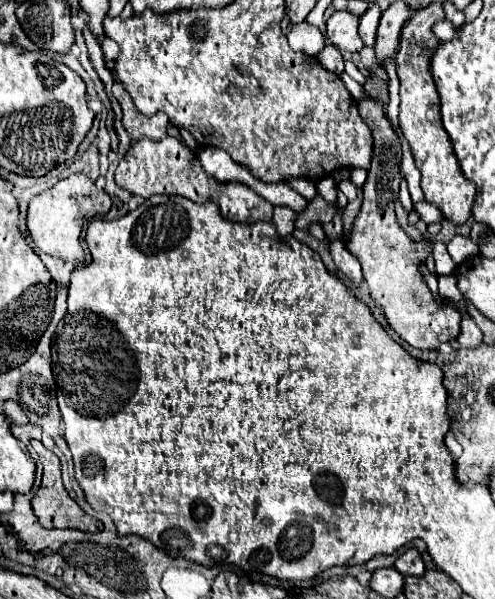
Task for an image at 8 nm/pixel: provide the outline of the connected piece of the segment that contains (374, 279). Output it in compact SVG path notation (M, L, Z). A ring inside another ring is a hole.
M366 99L358 103L360 117L366 121L374 135L374 167L368 171L366 181L366 199L360 213L354 219L352 231L344 239L346 249L360 261L364 281L370 285L370 295L376 305L384 311L390 329L394 329L400 339L418 349L438 349L442 343L448 343L460 335L462 315L448 305L436 305L434 297L426 285L426 279L420 267L426 263L432 253L432 241L420 239L414 241L398 225L394 215L394 201L400 187L400 139L388 123L384 109L378 101Z

